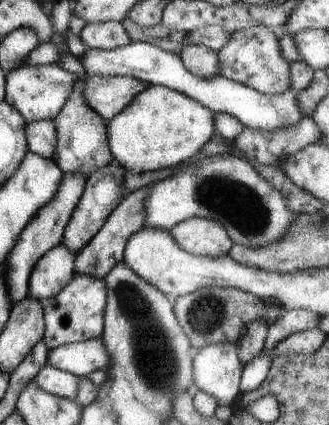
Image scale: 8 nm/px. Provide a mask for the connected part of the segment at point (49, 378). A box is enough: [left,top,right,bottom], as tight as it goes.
[34,364,80,401]

